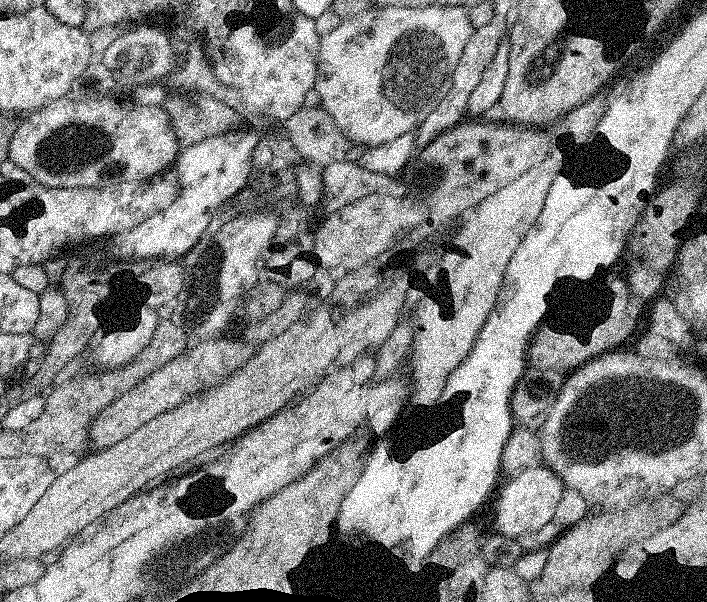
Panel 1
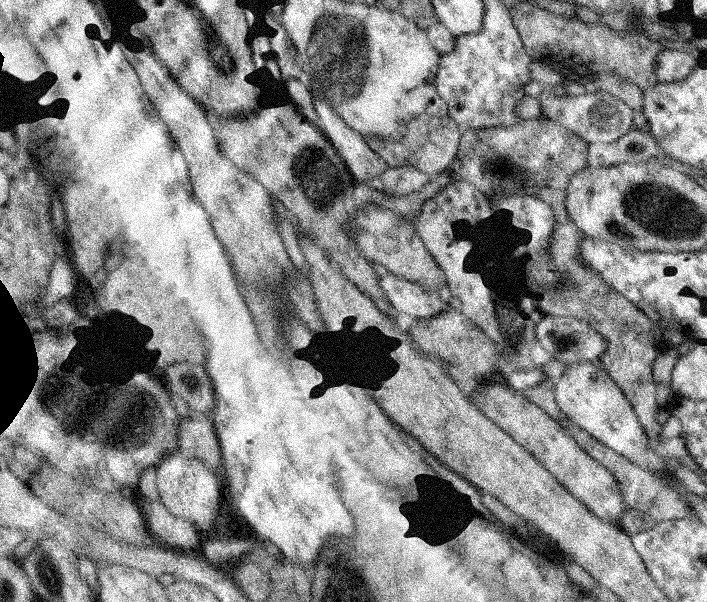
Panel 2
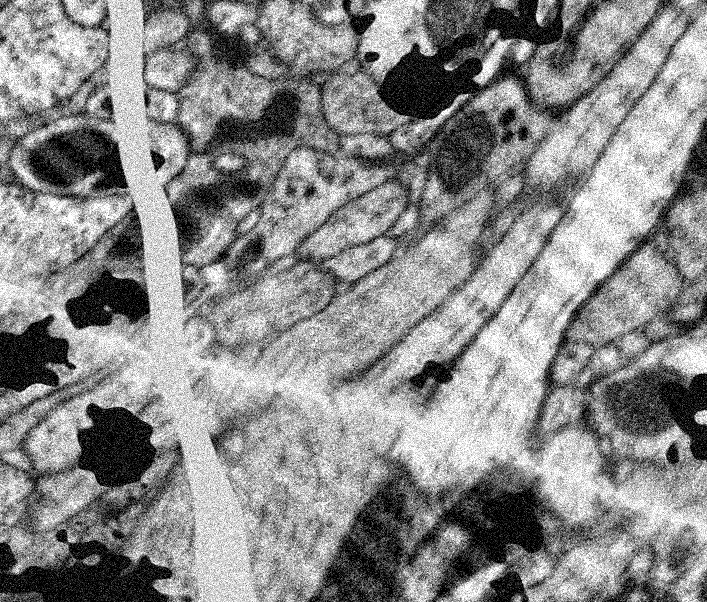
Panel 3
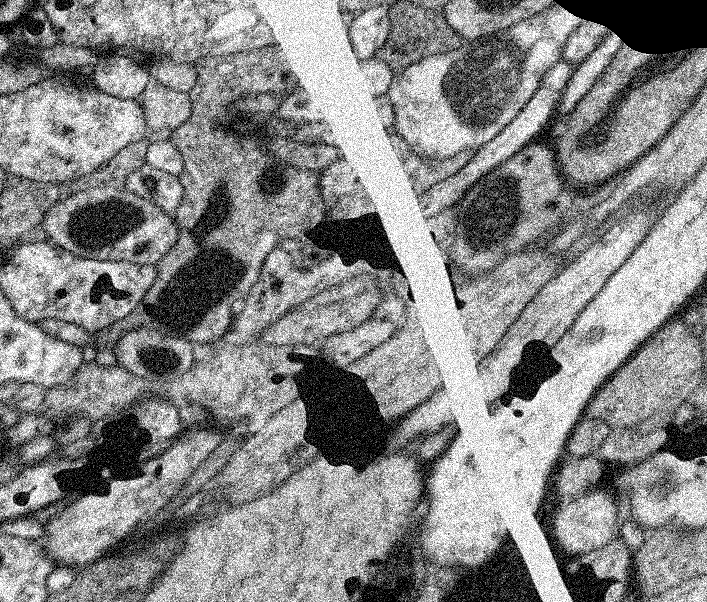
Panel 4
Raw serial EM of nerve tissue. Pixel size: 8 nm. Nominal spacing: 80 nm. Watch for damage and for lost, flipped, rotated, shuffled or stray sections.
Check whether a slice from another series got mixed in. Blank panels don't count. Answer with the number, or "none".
none

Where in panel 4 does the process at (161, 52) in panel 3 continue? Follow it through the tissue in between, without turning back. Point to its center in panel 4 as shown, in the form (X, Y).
(163, 156)

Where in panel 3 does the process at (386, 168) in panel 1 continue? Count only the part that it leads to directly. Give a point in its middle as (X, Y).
(412, 137)

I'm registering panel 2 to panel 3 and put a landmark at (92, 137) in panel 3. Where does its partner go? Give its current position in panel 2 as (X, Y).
(647, 191)

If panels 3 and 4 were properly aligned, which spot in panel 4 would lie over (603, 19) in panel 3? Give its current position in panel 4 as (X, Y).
(649, 96)

